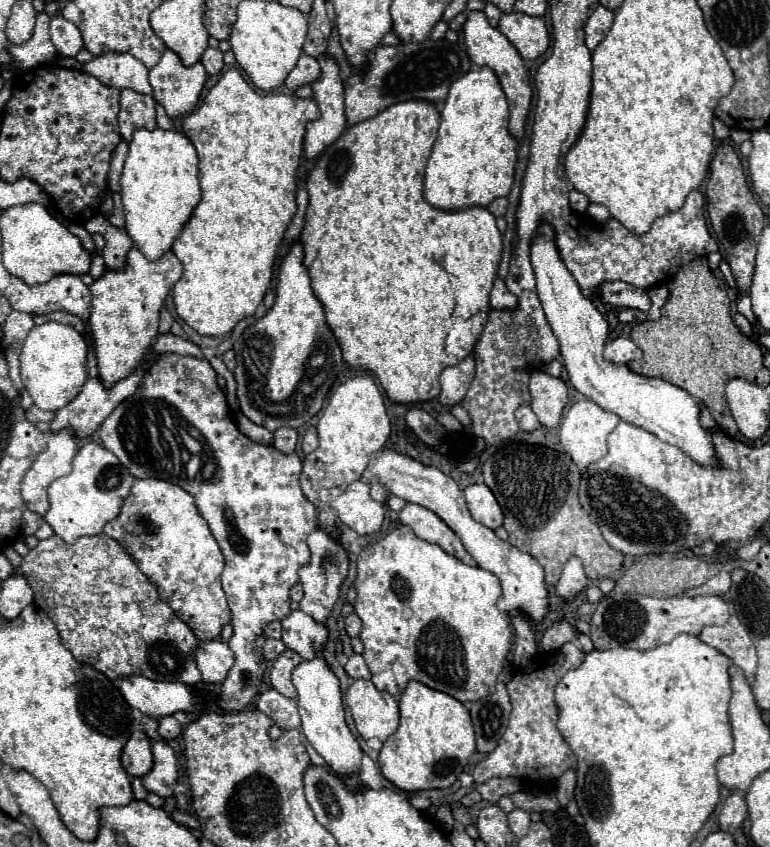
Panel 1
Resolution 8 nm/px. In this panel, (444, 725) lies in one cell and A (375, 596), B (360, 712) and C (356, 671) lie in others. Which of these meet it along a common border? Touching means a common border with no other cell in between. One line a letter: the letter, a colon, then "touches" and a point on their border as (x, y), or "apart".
A: touches (434, 689)
B: touches (398, 722)
C: apart

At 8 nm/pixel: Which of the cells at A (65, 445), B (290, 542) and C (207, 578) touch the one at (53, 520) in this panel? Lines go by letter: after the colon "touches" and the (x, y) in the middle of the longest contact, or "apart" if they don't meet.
A: touches (47, 495)
B: touches (117, 458)
C: touches (121, 506)

